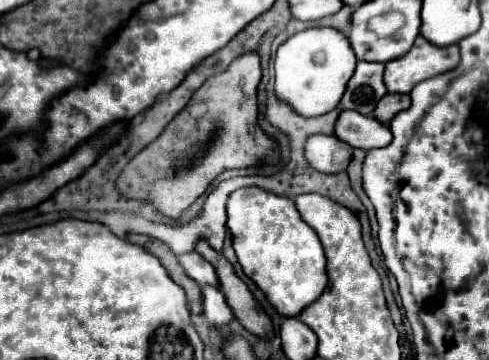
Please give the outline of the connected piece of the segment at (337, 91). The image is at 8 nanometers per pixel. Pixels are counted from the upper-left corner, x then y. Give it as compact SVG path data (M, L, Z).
M313 27L289 37L275 55L275 93L299 115L317 117L339 107L347 81L357 65L357 57L347 37L329 27Z

